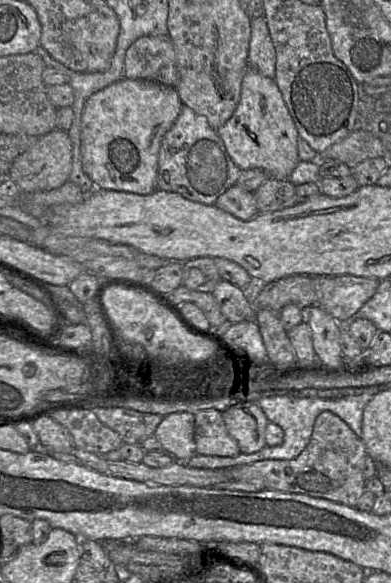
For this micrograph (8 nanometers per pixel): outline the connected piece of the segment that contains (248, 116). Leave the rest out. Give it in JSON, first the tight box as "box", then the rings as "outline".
{"box":[216,68,299,179],"outline":[[[249,68],[233,115],[216,130],[233,162],[243,170],[263,169],[270,178],[288,179],[299,163],[299,133],[281,91],[272,78]]]}

